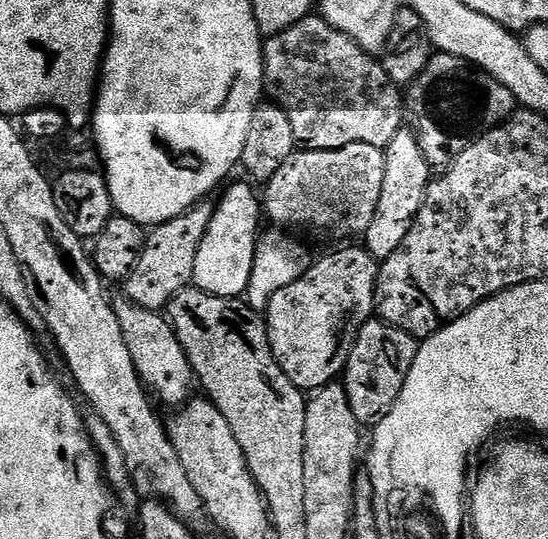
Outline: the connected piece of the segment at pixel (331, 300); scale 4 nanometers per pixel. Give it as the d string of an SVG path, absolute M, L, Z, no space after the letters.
M364 246L358 248L341 248L338 252L329 252L321 261L310 263L305 269L305 273L295 282L291 282L291 286L283 286L283 290L279 290L271 298L268 308L265 309L263 315L265 325L269 331L269 341L271 342L271 350L275 354L275 358L279 362L279 366L283 370L283 374L287 374L287 378L291 378L291 382L295 382L295 386L302 390L316 390L322 388L325 384L334 383L344 373L347 366L347 358L351 354L351 350L355 346L355 338L359 334L361 327L370 320L374 315L375 305L377 302L377 273L379 271L379 262L369 253L369 249Z

